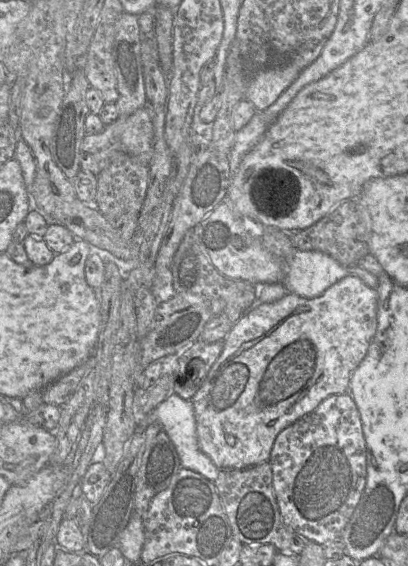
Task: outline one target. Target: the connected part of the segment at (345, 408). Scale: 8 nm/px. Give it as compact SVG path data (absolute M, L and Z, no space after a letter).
M350 393L327 397L314 411L282 430L274 441L269 462L275 498L286 526L306 542L324 545L338 540L361 499L367 476L366 441Z

